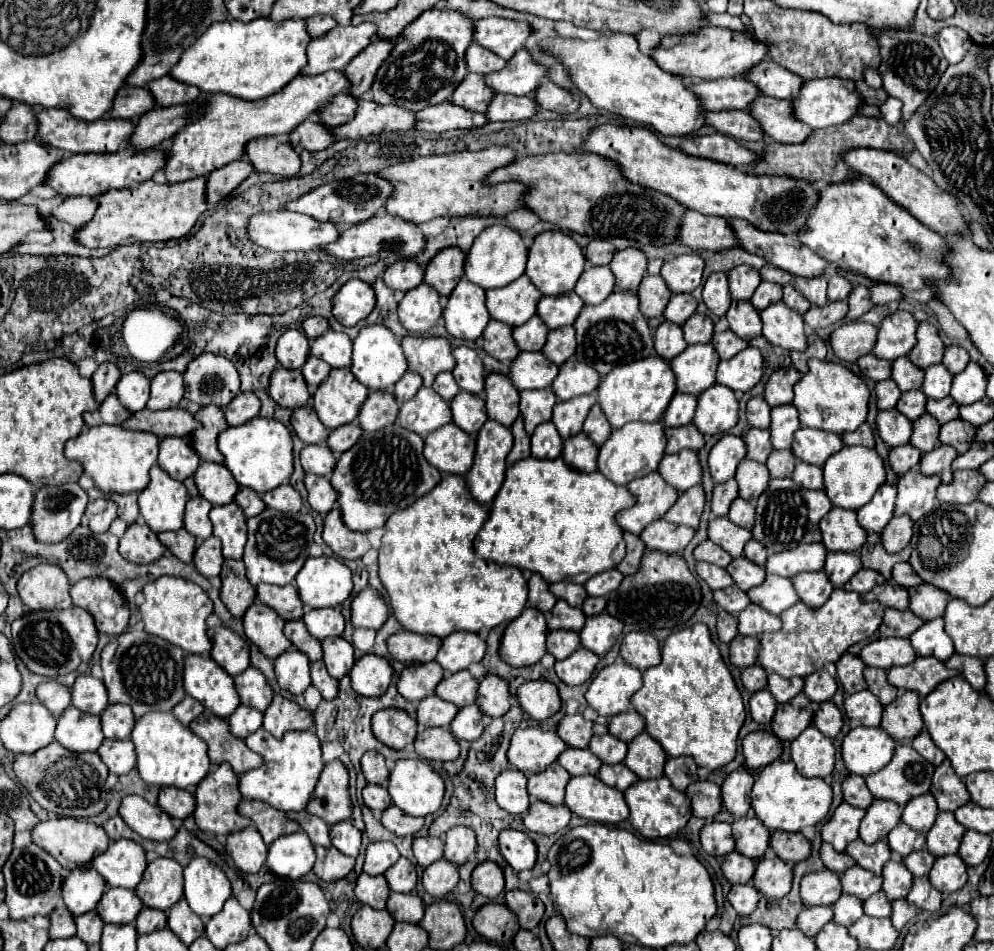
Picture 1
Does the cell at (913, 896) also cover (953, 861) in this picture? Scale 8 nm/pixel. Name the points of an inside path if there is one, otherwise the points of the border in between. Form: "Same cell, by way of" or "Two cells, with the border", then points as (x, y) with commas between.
Two cells, with the border (928, 876), (929, 880), (931, 881), (931, 884), (936, 889), (938, 889), (938, 891), (941, 891), (944, 897)

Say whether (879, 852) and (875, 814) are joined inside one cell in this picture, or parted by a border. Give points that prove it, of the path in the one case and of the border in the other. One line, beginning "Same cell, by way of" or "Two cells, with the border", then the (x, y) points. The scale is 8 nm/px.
Two cells, with the border (859, 838), (862, 838), (864, 840), (864, 843), (867, 844), (874, 844), (881, 840), (887, 840)

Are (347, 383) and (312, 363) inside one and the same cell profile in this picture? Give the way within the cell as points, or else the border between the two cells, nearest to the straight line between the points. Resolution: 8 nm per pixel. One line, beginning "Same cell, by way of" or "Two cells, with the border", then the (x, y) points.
Two cells, with the border (312, 395), (318, 390), (318, 387), (328, 378), (328, 375), (330, 374), (330, 371), (333, 368)

